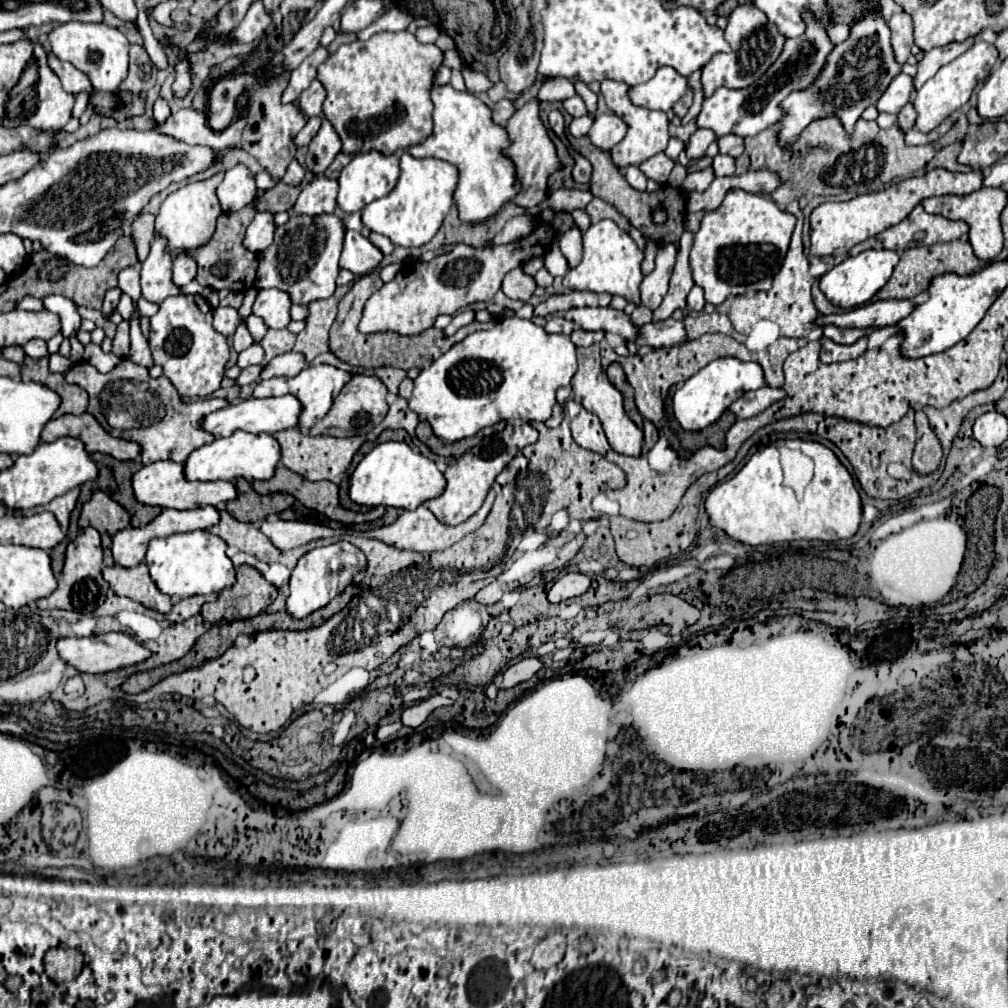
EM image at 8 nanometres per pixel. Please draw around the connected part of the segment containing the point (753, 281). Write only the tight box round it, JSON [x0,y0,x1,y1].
[689,189,795,305]

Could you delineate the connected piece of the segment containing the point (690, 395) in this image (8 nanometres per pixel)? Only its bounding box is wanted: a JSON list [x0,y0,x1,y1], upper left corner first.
[673,357,765,431]

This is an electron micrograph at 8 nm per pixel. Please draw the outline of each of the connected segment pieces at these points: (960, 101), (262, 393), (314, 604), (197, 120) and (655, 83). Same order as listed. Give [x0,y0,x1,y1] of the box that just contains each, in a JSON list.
[[915,41,997,133],[255,365,351,433],[287,541,367,619],[155,109,247,151],[629,67,687,111]]

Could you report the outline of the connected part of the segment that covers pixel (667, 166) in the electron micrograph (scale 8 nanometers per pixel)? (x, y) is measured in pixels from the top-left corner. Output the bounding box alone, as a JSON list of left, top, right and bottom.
[639,153,675,185]

